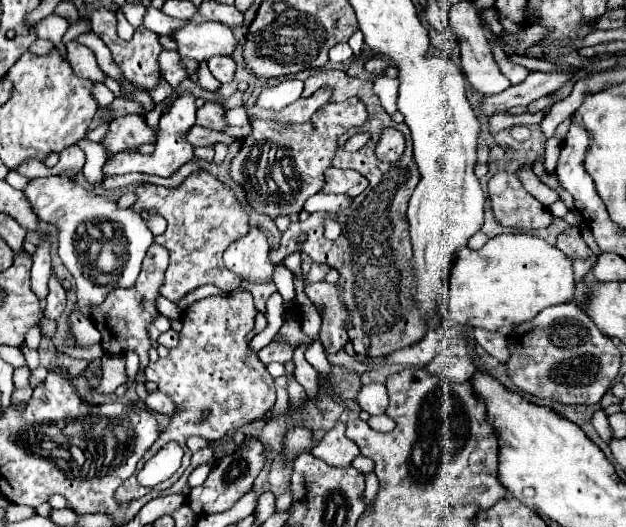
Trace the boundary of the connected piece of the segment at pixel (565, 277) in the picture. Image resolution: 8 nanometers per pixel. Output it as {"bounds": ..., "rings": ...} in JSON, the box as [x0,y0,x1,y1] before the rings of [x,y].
{"bounds":[446,233,574,335],"rings":[[[508,233],[492,237],[480,251],[462,247],[450,269],[450,293],[446,319],[510,335],[510,331],[542,309],[574,299],[572,259],[528,233]]]}

